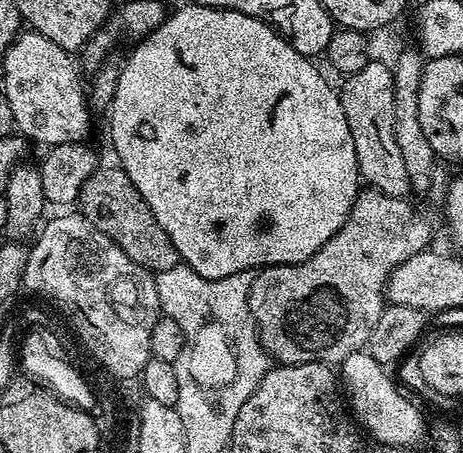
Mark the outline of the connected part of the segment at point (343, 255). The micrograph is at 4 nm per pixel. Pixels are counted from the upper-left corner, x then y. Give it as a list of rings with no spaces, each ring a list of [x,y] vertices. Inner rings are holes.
[[[364,188],[347,216],[347,222],[308,261],[296,265],[269,265],[255,273],[249,291],[249,311],[259,330],[263,348],[280,365],[300,365],[320,361],[338,366],[349,355],[366,346],[373,327],[384,320],[385,290],[391,273],[406,257],[424,252],[435,229],[427,217],[414,213],[401,197],[390,197],[380,189]]]

